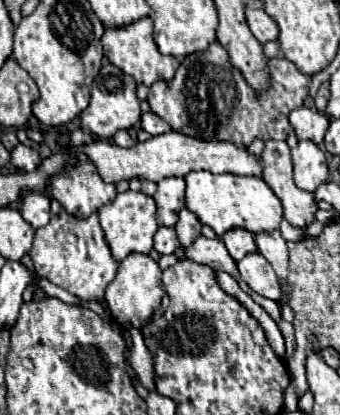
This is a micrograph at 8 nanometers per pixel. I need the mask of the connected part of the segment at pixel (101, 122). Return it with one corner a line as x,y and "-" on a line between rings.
106,63
92,83
92,99
90,105
80,113
80,119
82,125
100,139
110,139
118,129
134,127
140,121
140,101
136,97
136,81
118,67

